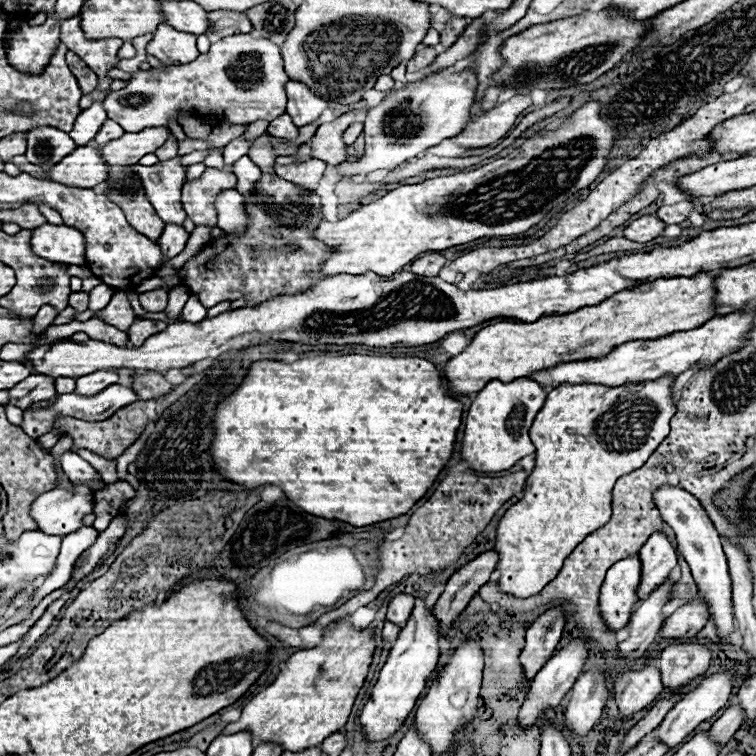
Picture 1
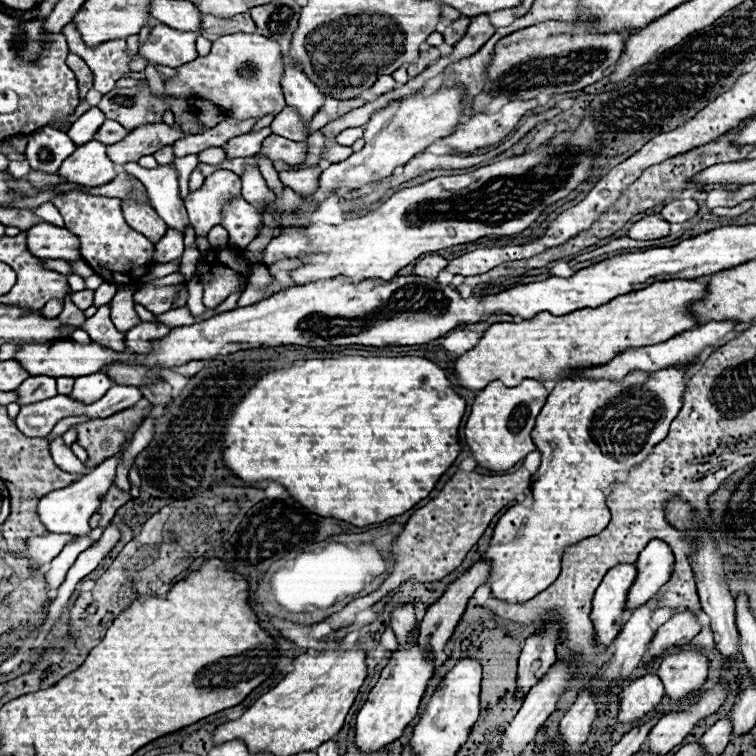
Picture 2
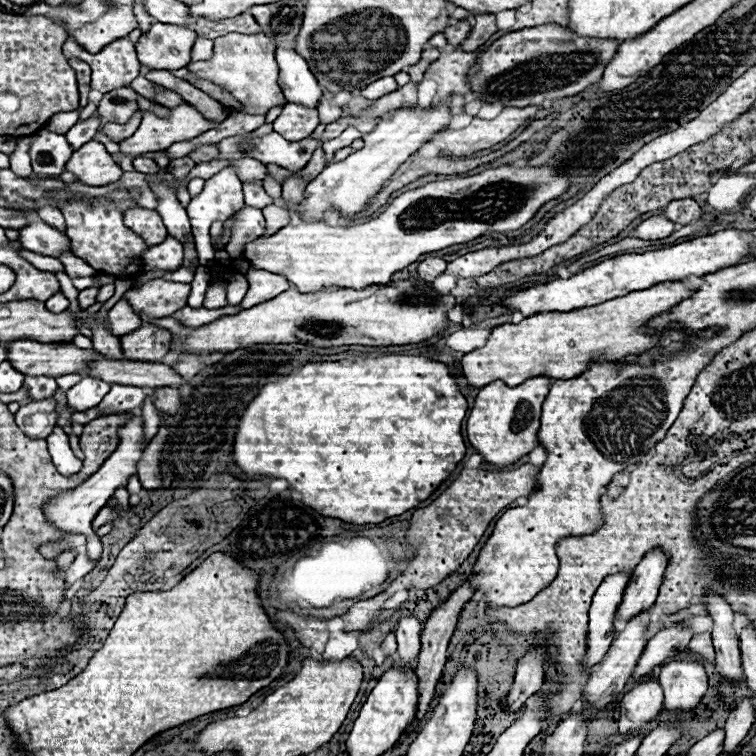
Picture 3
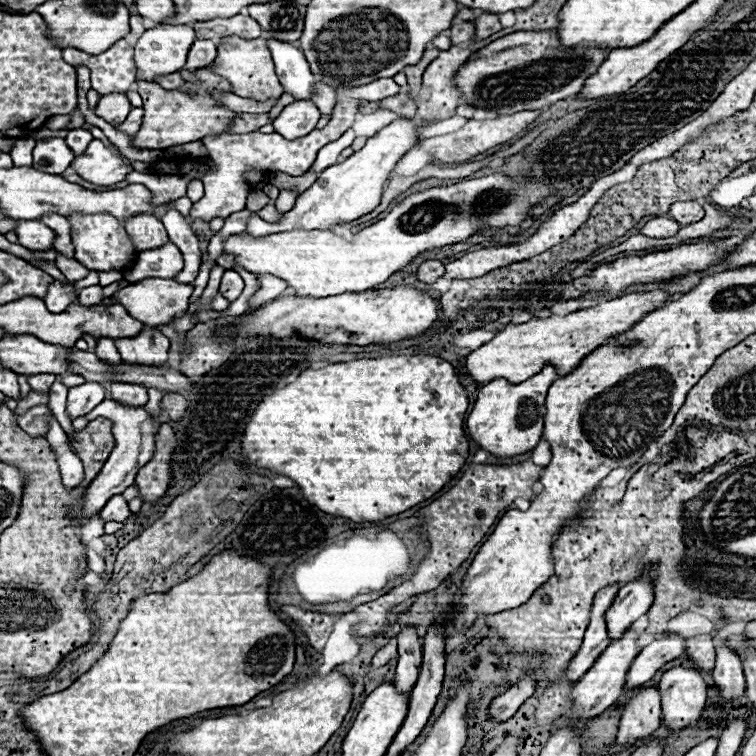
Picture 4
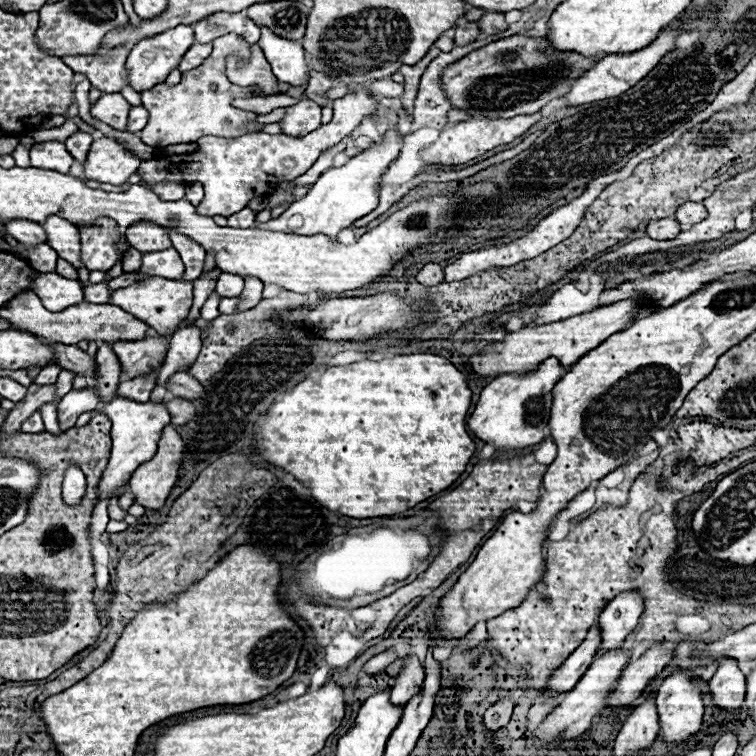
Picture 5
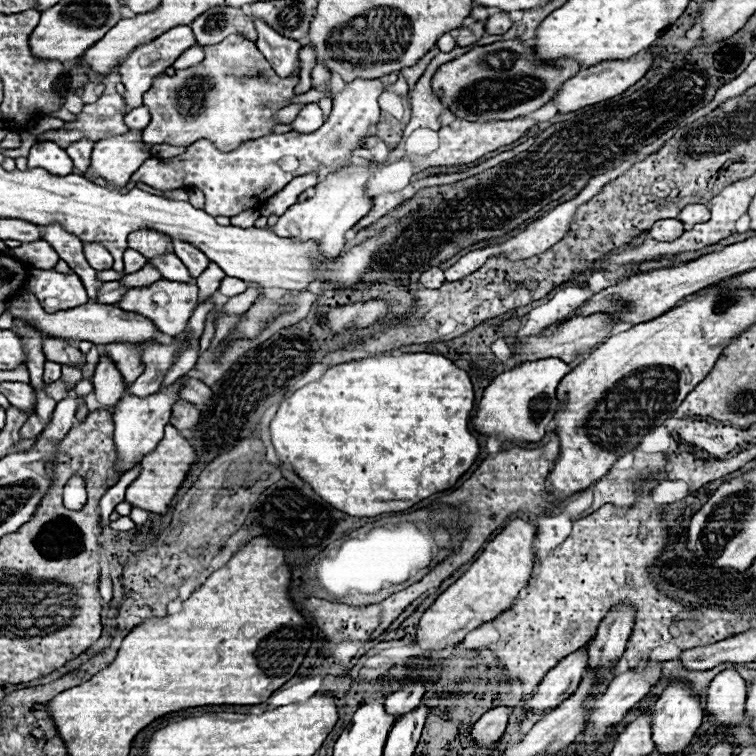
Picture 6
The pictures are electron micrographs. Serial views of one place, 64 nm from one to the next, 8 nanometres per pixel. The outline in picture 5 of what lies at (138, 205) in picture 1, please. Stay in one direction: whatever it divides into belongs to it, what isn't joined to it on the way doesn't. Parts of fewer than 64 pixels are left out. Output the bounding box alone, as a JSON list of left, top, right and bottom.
[126,220,172,252]

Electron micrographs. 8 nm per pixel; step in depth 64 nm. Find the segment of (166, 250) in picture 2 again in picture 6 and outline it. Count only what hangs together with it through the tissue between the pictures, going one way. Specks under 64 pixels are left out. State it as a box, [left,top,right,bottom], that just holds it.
[148,254,192,280]

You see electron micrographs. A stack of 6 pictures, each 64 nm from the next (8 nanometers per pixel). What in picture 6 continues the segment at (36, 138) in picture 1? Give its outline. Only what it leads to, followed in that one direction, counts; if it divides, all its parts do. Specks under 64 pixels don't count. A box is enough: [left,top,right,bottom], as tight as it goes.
[28,142,74,174]

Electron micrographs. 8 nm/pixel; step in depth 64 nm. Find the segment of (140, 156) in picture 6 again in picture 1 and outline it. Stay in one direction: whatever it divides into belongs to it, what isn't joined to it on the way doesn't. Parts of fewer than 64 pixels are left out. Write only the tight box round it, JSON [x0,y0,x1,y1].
[46,144,108,188]

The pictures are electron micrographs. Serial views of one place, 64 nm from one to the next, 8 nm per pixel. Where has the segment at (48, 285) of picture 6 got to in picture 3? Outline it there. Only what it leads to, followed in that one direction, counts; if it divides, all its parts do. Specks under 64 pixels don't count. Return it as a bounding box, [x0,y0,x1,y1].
[46,294,68,314]

